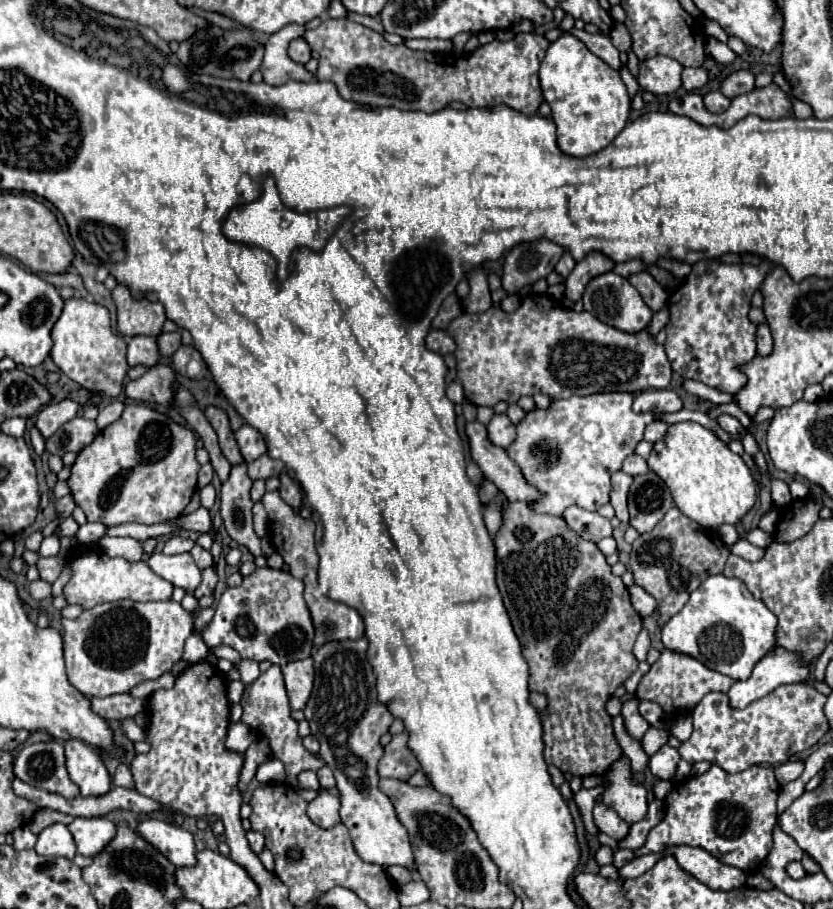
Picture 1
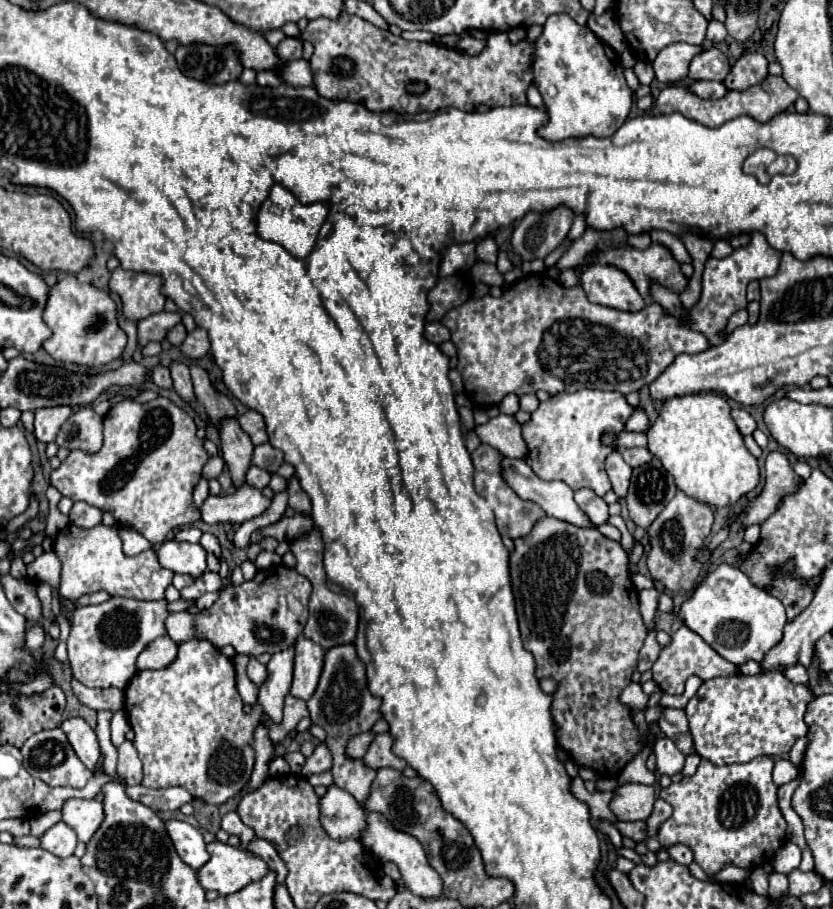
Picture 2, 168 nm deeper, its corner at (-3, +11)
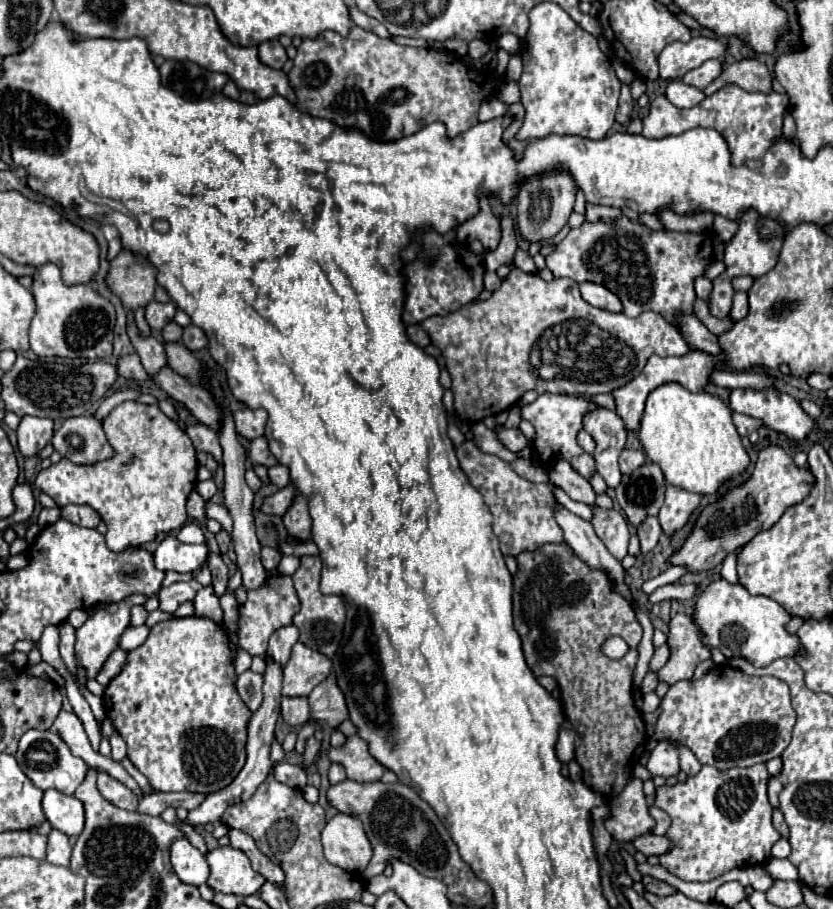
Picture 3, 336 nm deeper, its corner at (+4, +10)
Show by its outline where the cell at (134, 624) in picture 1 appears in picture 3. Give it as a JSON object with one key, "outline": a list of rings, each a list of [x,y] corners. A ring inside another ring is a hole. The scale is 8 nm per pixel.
{"outline":[[[133,594],[128,598],[109,604],[105,608],[97,608],[89,614],[87,622],[77,628],[77,644],[75,644],[75,656],[77,656],[77,664],[83,666],[87,670],[87,678],[95,678],[97,672],[101,670],[103,662],[109,658],[109,654],[117,648],[117,640],[123,634],[125,628],[130,625],[130,609],[134,605],[143,605],[148,597],[141,594]]]}

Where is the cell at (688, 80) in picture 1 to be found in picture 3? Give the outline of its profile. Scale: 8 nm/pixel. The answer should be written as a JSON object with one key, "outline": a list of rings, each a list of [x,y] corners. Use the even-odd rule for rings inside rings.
{"outline":[[[707,60],[707,62],[703,62],[699,68],[689,70],[689,72],[683,76],[683,82],[689,84],[689,86],[695,86],[695,88],[699,88],[699,90],[703,90],[703,88],[709,86],[721,72],[723,72],[723,68],[721,68],[721,62],[719,62],[719,60]]]}

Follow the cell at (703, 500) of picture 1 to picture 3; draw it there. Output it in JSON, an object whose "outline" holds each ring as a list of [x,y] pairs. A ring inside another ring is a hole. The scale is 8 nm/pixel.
{"outline":[[[677,382],[661,384],[649,394],[639,440],[647,460],[663,470],[669,484],[697,494],[717,492],[725,480],[741,474],[749,464],[749,456],[731,420],[731,408],[719,396],[703,390],[689,392]]]}

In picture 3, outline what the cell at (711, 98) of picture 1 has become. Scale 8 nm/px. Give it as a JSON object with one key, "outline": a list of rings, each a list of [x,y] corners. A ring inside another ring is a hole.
{"outline":[[[673,80],[665,88],[665,98],[677,108],[693,108],[705,98],[705,94],[699,88],[683,84],[681,80]]]}

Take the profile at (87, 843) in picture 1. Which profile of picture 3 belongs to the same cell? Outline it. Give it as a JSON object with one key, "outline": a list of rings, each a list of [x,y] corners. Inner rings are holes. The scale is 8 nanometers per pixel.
{"outline":[[[45,790],[41,806],[45,818],[53,828],[61,830],[67,836],[81,834],[81,828],[85,824],[85,810],[75,796],[65,796],[63,792]]]}

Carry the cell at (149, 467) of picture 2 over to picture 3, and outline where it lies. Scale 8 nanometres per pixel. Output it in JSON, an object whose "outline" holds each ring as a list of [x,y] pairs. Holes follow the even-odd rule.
{"outline":[[[139,402],[115,406],[102,426],[109,444],[117,452],[113,460],[93,466],[69,466],[67,460],[61,460],[39,472],[35,488],[49,494],[57,506],[79,500],[95,508],[107,524],[105,542],[113,552],[121,552],[127,546],[141,546],[155,540],[161,532],[169,534],[181,528],[187,520],[187,496],[197,482],[197,458],[191,438],[173,420],[165,418],[157,406]]]}

